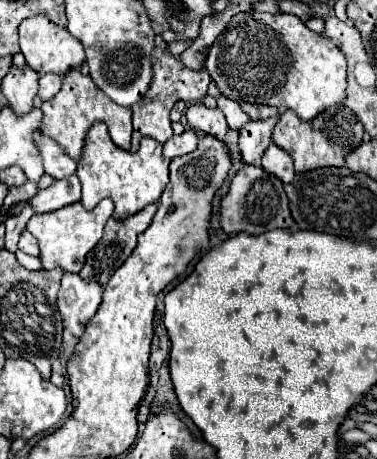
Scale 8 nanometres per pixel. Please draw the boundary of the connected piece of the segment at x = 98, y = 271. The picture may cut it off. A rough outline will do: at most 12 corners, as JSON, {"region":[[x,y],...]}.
{"region":[[157,204],[105,224],[79,272],[105,286],[147,230]]}

